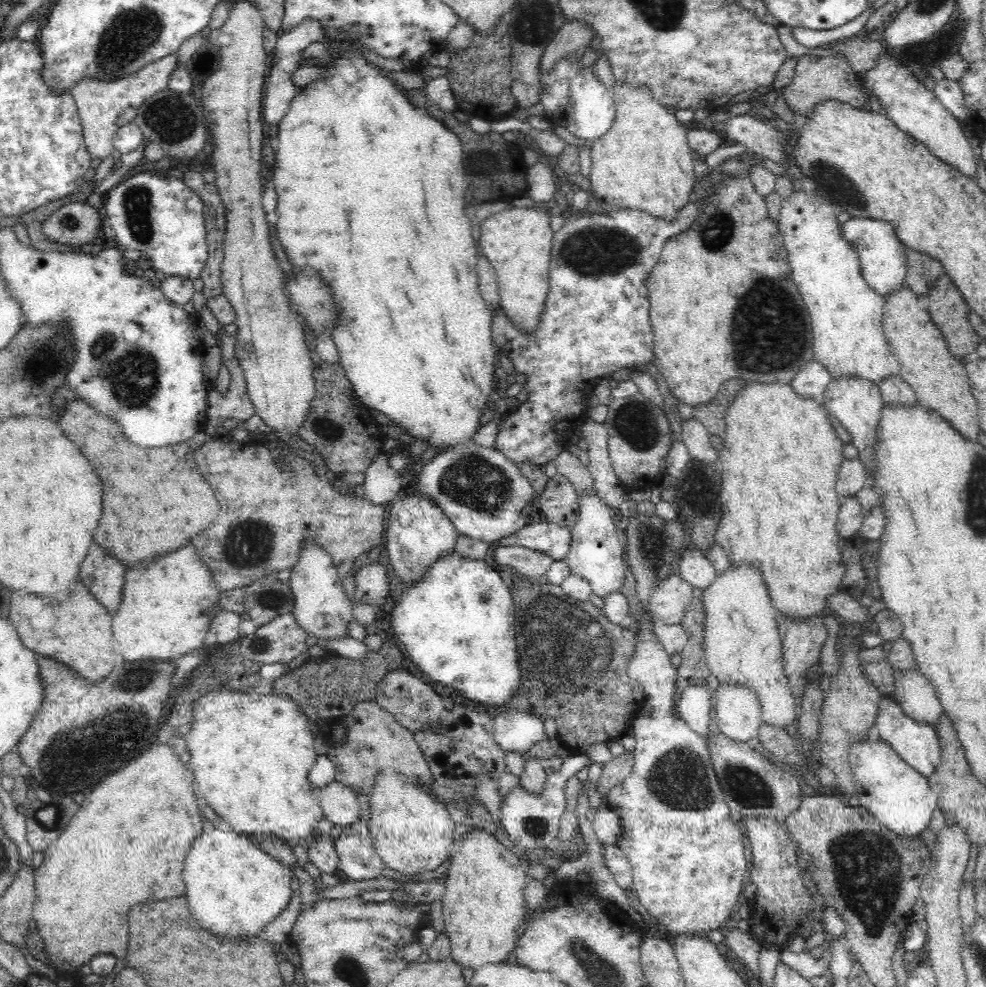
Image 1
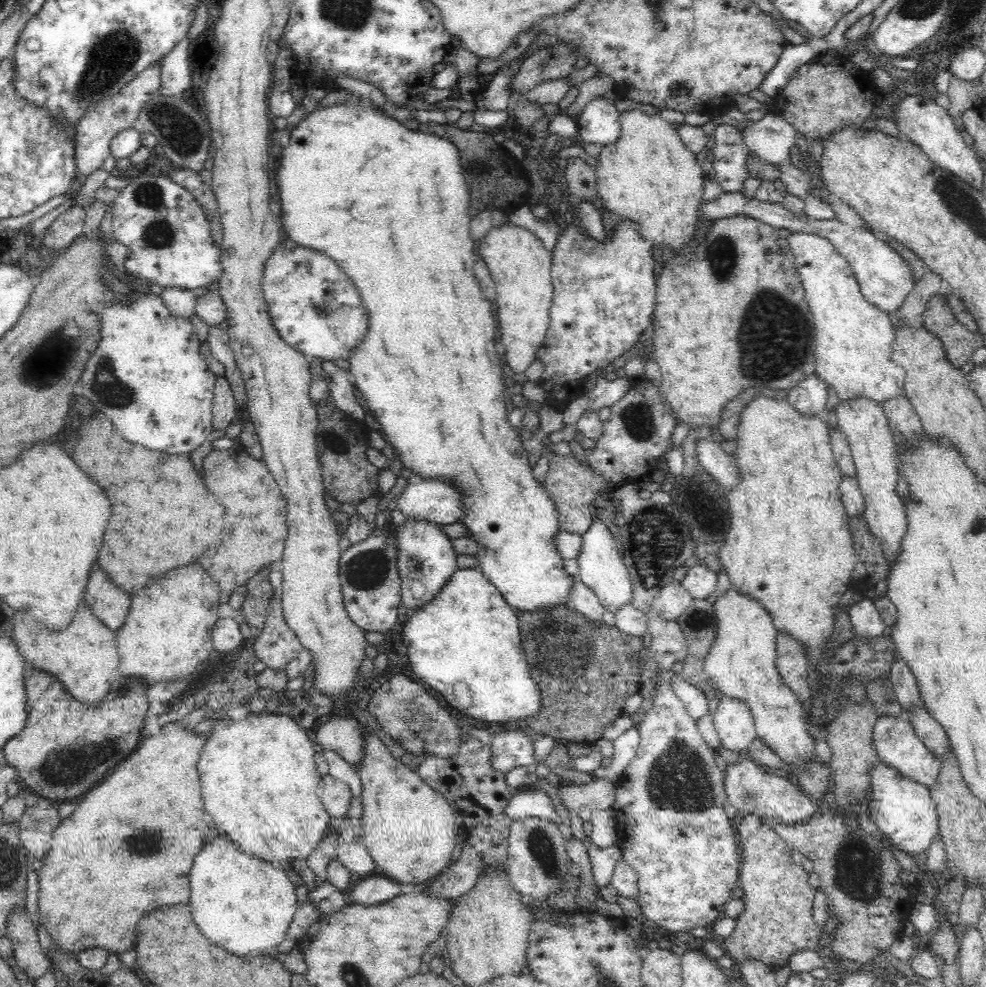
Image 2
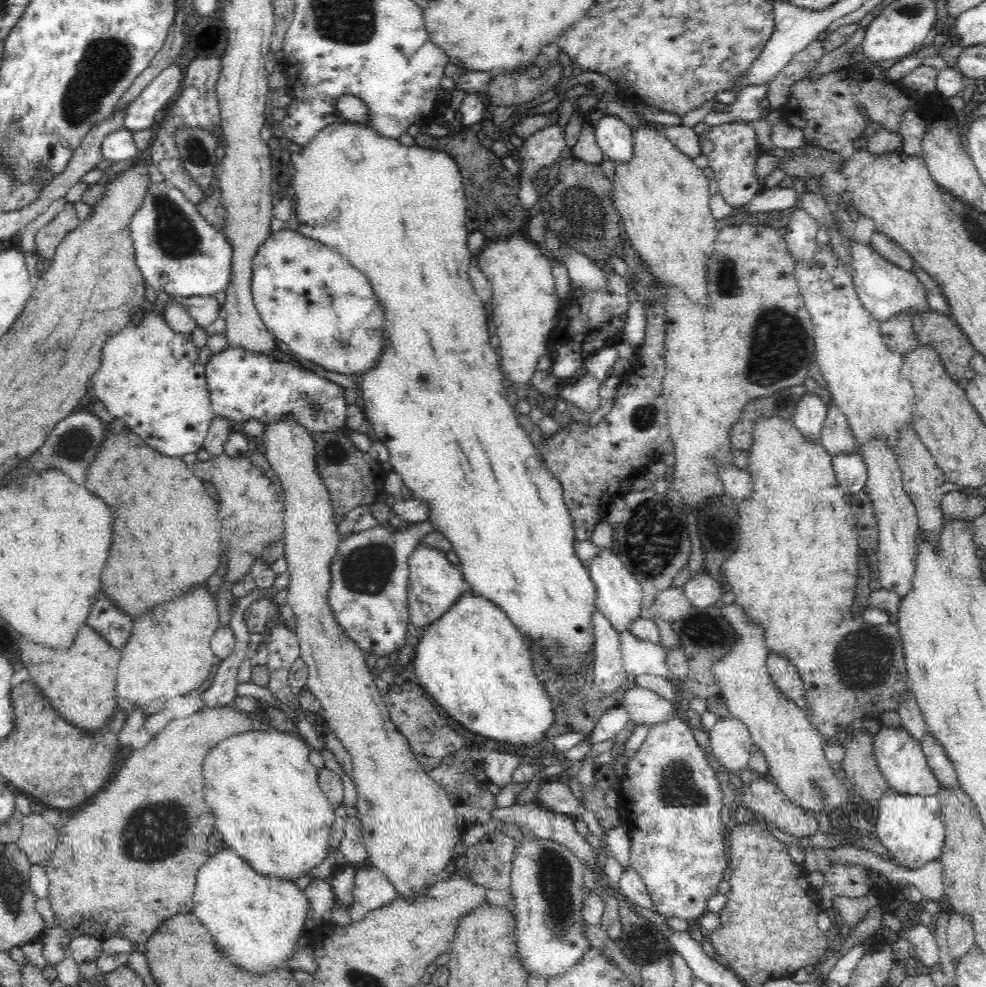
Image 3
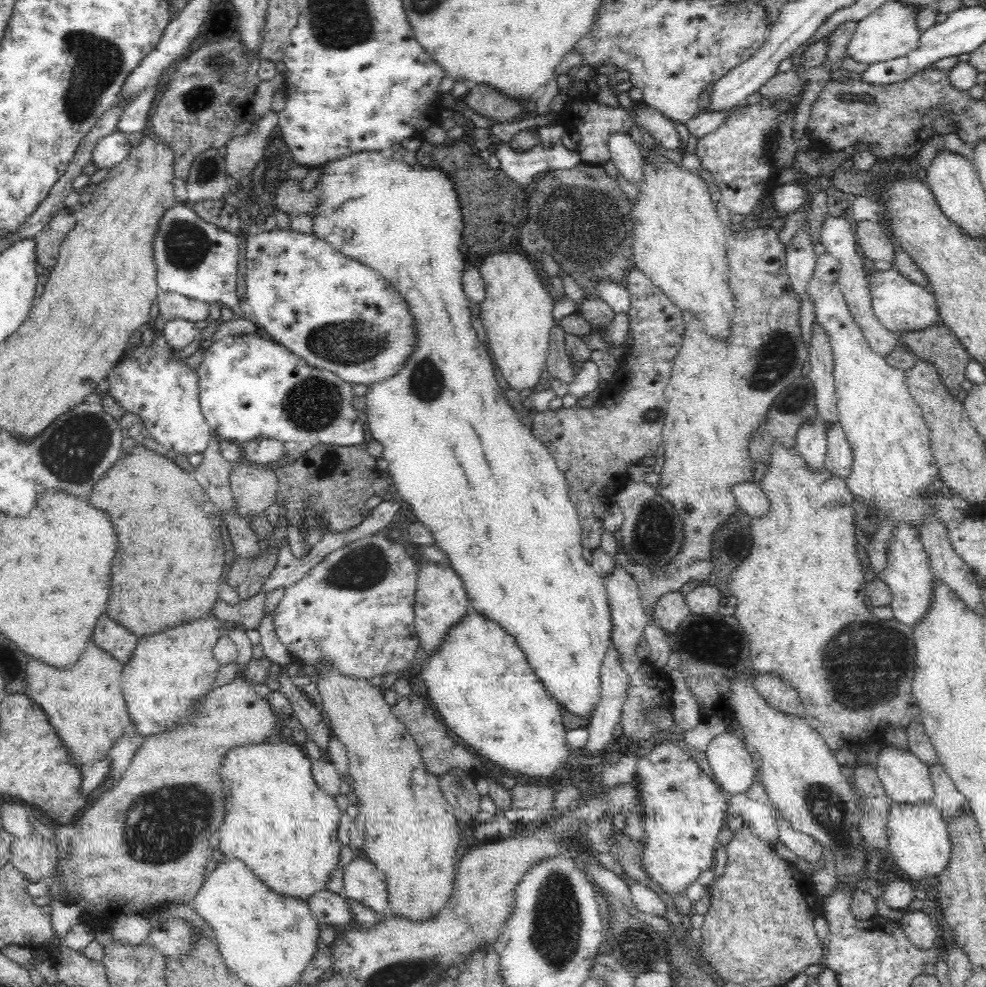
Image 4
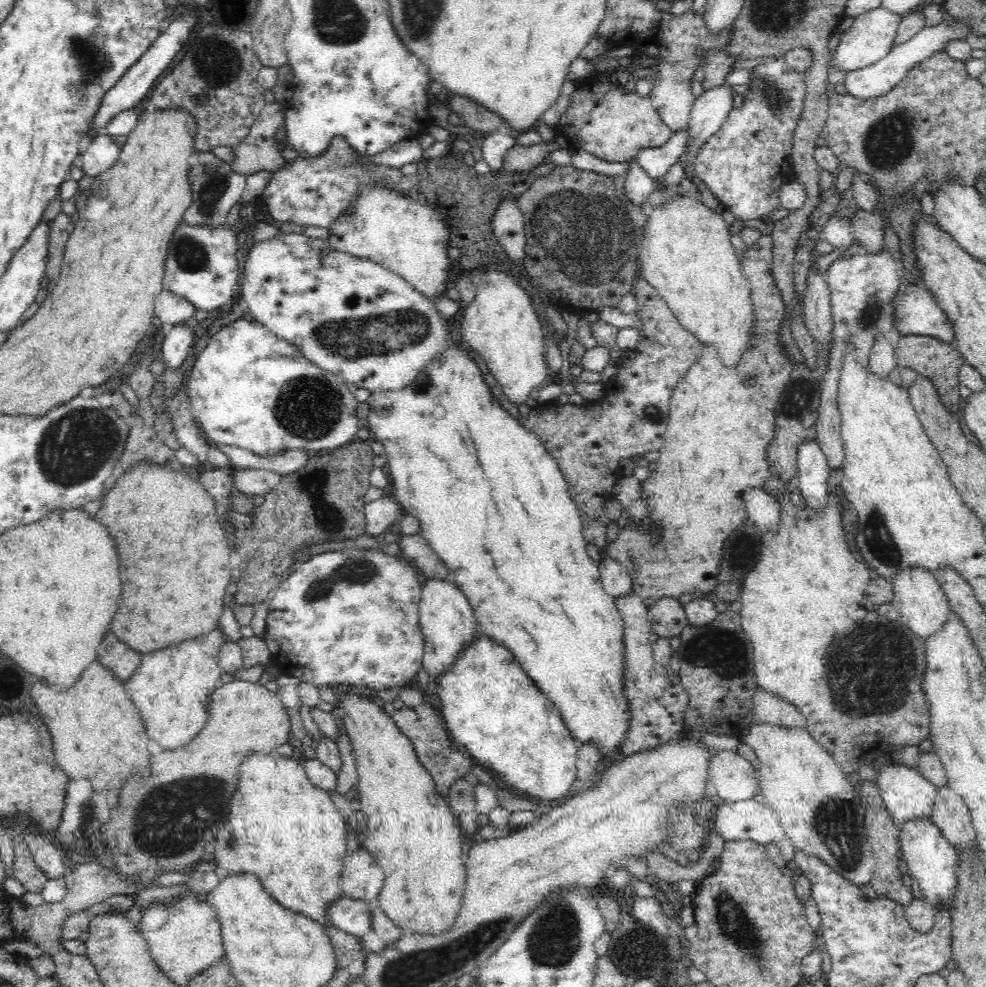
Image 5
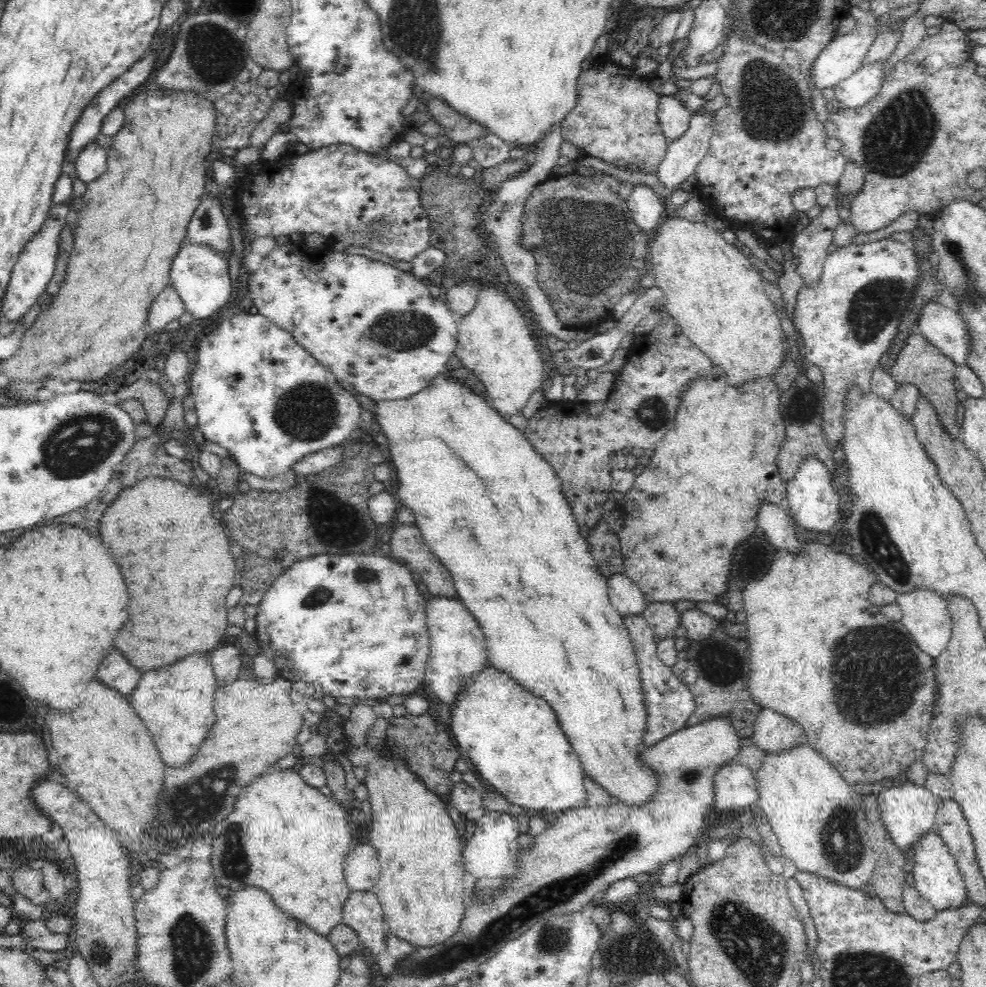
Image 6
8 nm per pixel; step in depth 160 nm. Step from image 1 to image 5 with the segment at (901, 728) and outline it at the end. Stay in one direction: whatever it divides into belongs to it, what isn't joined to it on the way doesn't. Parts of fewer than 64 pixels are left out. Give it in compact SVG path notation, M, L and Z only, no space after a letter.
M896 764L885 766L877 775L879 794L892 817L892 824L901 828L906 821L931 818L938 789L934 783L922 777L916 769Z

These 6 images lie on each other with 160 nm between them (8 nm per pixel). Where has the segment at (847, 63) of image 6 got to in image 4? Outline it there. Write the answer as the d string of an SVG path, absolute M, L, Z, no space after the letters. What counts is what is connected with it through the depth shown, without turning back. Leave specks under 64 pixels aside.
M886 2L869 16L859 20L852 34L852 38L846 44L846 55L856 62L874 64L886 62L908 54L918 44L921 32L916 28L916 16L919 8L905 6L901 2Z

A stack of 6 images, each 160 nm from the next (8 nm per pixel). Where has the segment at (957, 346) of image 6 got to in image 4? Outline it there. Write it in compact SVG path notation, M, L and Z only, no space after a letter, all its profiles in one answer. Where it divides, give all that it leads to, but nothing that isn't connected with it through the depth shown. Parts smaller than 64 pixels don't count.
M874 269L869 277L869 285L873 311L888 330L896 334L906 331L919 331L941 322L935 296L929 287L910 282L910 279L904 278L896 269L884 272Z

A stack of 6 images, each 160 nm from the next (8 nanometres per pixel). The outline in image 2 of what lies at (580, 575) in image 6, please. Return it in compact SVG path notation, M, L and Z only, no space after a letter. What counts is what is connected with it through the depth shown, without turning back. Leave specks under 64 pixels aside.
M369 99L352 101L347 105L319 107L306 120L302 120L292 130L290 144L283 148L282 164L278 170L276 182L281 200L281 217L278 220L284 235L304 248L317 250L336 261L342 270L350 276L351 282L358 286L361 299L369 314L369 327L360 346L350 358L352 382L364 397L367 408L380 424L385 440L390 442L395 450L395 458L400 468L411 470L420 481L440 482L450 480L461 494L460 505L464 516L457 524L466 529L466 537L484 548L482 556L474 554L478 561L477 570L498 589L504 601L516 611L550 612L556 607L566 607L570 591L578 576L572 576L564 566L564 559L557 548L556 535L562 532L558 519L558 511L550 495L546 493L544 484L536 481L534 468L529 465L528 453L522 447L521 435L510 424L510 415L506 410L504 396L505 386L502 384L504 360L494 348L496 344L496 319L492 313L490 302L481 294L480 285L474 277L475 259L478 257L476 245L469 235L471 218L464 210L468 206L468 188L464 182L464 174L460 168L460 154L456 146L444 138L432 136L424 131L406 129L400 121L384 115L374 109Z

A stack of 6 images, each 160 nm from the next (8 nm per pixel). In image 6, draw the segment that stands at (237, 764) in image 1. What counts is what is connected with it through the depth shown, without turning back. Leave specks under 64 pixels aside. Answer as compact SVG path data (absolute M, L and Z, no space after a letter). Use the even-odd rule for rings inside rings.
M291 768L269 769L258 775L245 790L246 794L242 792L236 800L234 812L218 822L211 833L214 840L210 862L216 883L232 892L240 892L244 888L264 890L280 911L302 922L314 933L327 937L337 924L342 923L344 904L351 894L344 877L344 864L353 840L351 812L322 795L317 788L308 786ZM234 834L238 838L236 846L228 842Z

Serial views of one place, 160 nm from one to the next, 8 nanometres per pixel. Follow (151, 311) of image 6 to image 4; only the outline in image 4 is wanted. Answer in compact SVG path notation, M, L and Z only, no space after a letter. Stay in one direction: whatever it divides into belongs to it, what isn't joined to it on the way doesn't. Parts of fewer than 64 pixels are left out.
M159 290L156 302L162 320L160 324L174 319L184 319L194 323L204 320L206 315L209 315L209 305L178 293Z

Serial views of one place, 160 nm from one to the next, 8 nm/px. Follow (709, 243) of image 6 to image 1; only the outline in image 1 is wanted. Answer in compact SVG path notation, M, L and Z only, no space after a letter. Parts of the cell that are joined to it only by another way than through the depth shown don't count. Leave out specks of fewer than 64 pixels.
M617 81L613 88L615 119L610 130L592 144L591 169L587 176L596 199L614 204L618 209L642 210L662 221L672 221L690 203L690 195L696 183L692 150L687 144L687 129L674 114L666 111L662 103L652 99L646 86L626 85Z

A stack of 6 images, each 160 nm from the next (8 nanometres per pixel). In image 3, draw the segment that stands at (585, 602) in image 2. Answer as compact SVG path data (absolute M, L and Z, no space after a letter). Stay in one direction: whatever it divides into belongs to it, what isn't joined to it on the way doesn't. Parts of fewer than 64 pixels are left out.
M599 609L592 615L594 624L595 650L593 677L602 695L615 693L622 685L630 683L630 676L624 668L619 633Z

